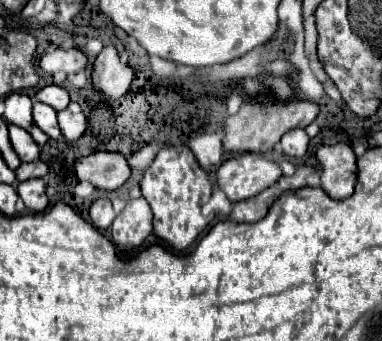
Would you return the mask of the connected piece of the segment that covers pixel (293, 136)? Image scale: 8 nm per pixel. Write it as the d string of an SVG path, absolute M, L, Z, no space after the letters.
M294 128L294 130L288 130L280 144L282 144L282 150L284 154L288 156L294 156L294 158L302 158L306 154L306 148L308 148L308 134L302 130L302 128Z

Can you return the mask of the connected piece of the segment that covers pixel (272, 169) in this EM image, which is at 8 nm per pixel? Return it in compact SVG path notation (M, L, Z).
M242 154L222 162L216 170L216 184L230 202L248 200L282 176L278 164L266 160L262 154Z

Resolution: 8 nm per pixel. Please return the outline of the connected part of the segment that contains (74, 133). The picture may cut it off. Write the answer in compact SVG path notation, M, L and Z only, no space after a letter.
M68 108L58 112L58 124L60 124L60 130L62 130L62 136L70 142L78 140L84 132L86 132L86 118L82 112L74 114L70 112Z

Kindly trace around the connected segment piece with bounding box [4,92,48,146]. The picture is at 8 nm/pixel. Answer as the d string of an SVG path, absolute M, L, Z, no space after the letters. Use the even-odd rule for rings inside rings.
M10 94L6 100L6 112L4 112L4 118L12 124L18 124L22 126L26 132L32 134L32 138L36 140L36 144L44 146L48 136L34 124L32 120L32 100L26 96L26 94Z

